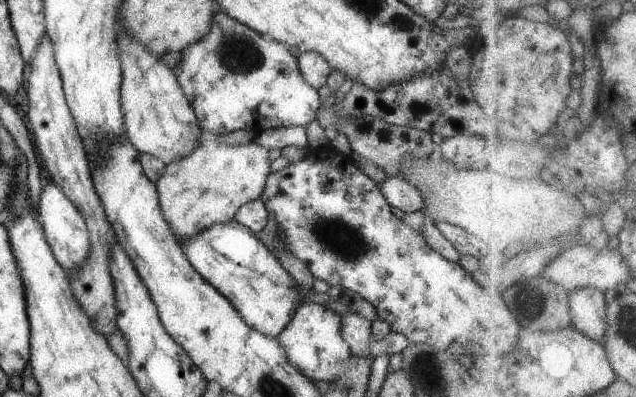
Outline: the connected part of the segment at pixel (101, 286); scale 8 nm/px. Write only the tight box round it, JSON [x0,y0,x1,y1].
[24,36,118,339]

